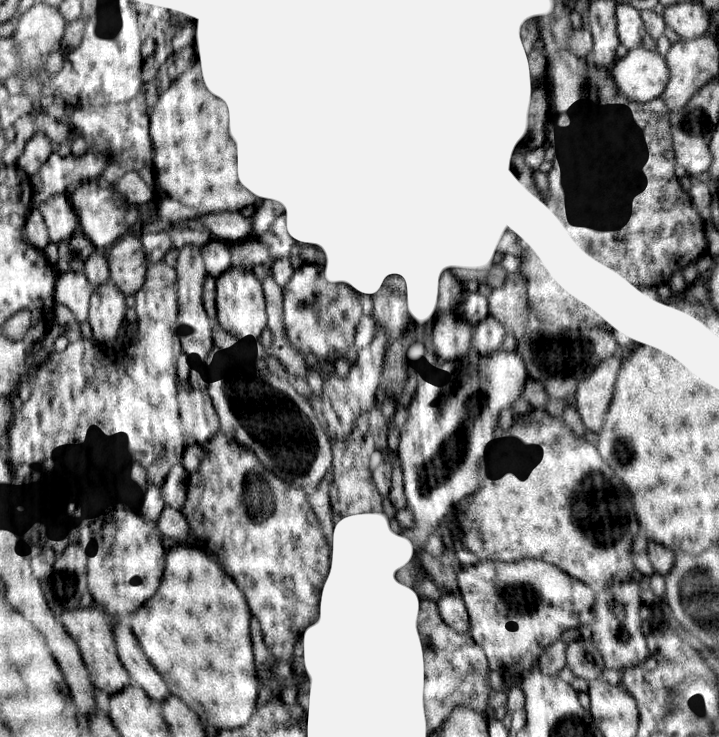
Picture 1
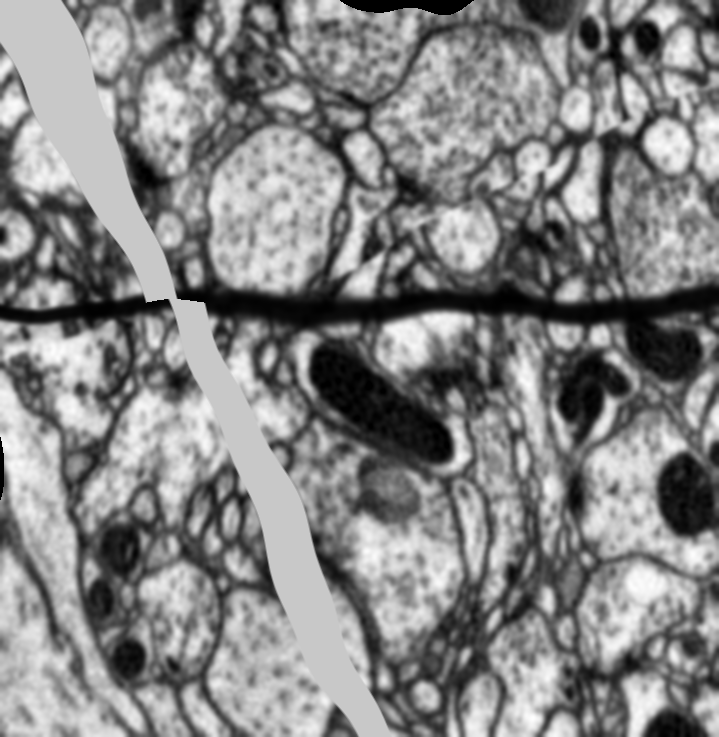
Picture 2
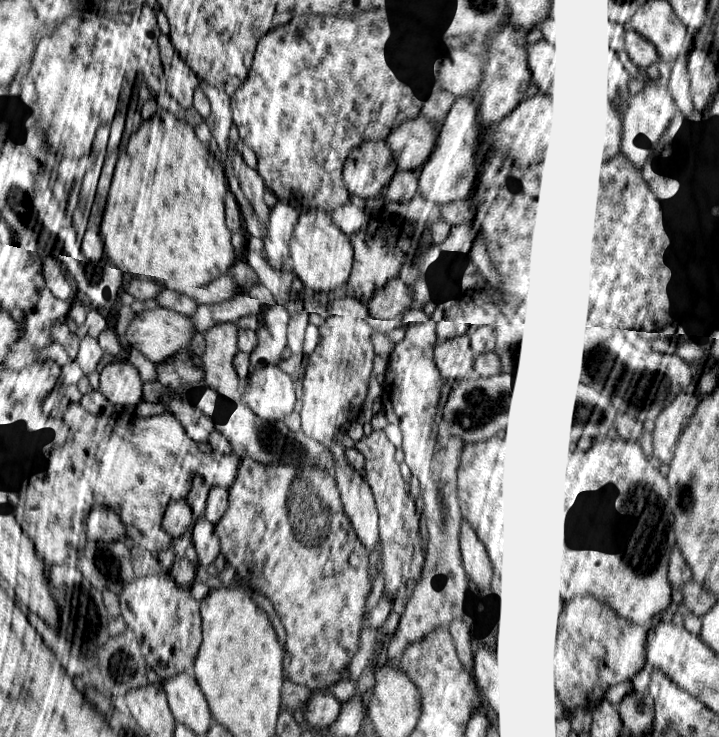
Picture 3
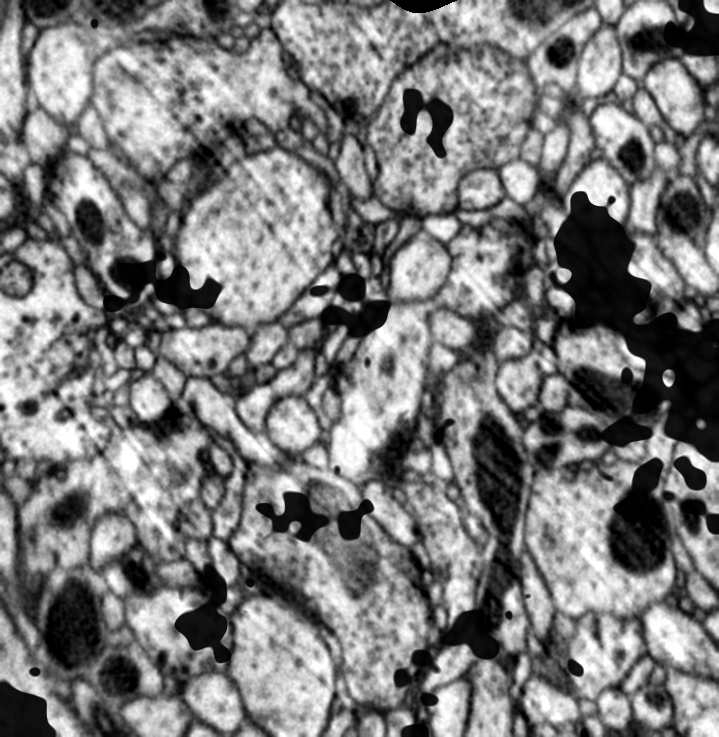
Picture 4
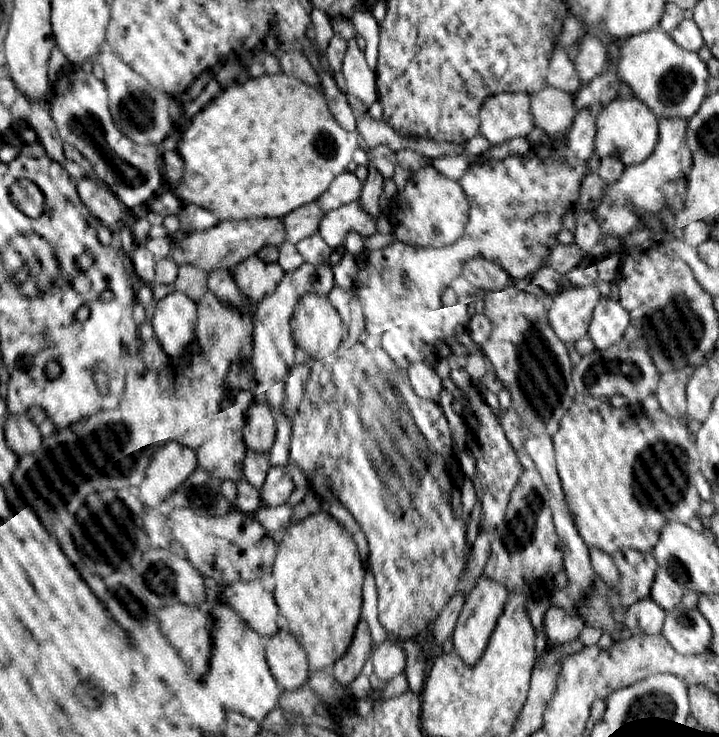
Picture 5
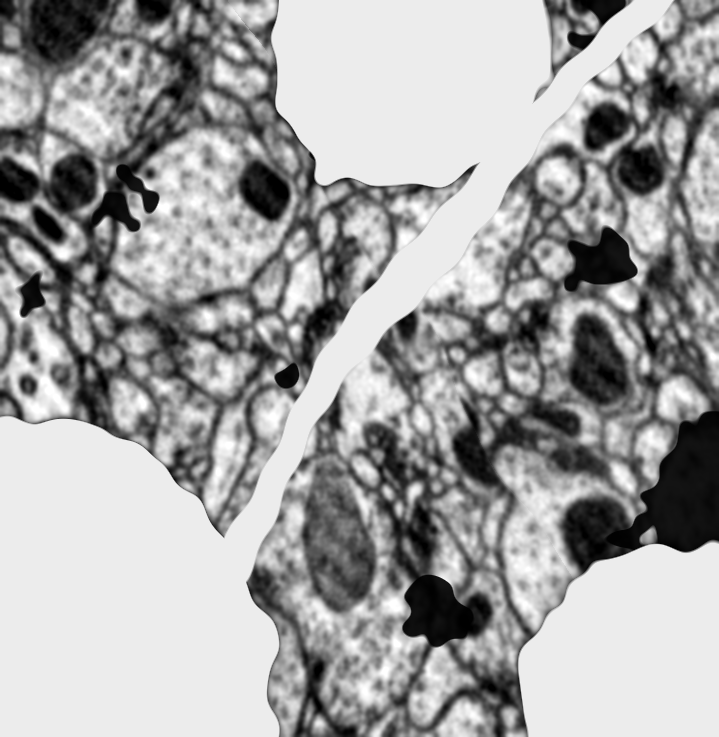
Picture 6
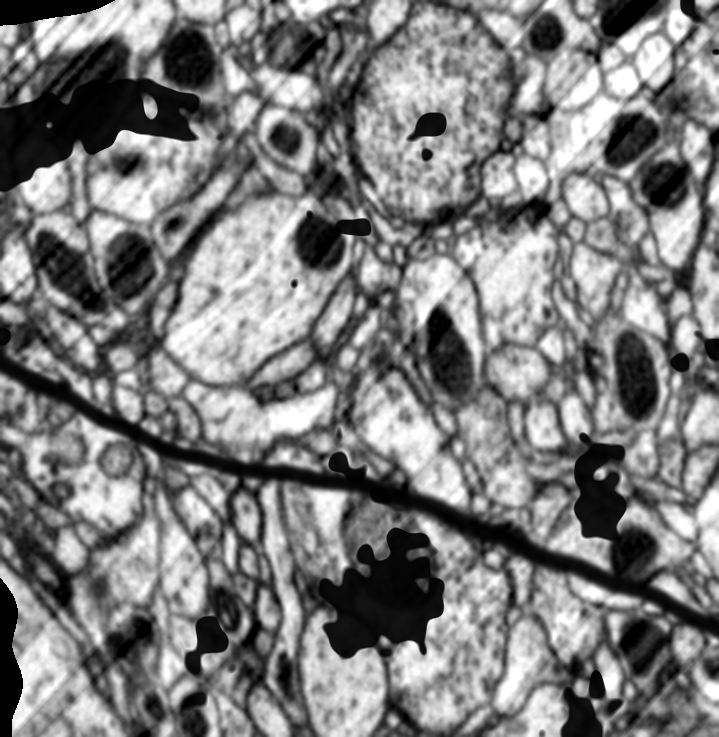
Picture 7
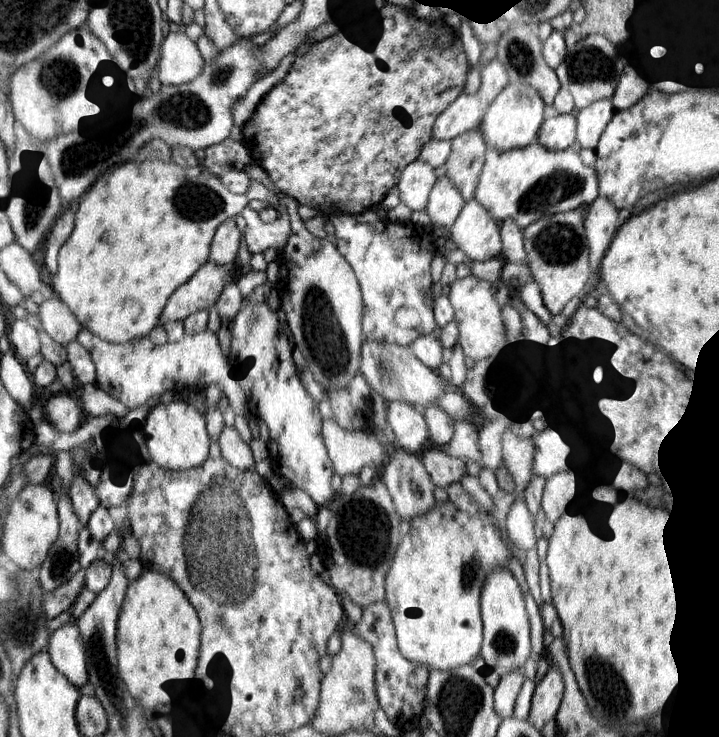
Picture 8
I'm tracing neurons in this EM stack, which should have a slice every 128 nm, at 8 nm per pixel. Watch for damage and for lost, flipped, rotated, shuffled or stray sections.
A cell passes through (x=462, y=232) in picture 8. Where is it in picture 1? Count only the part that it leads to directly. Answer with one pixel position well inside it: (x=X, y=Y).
(x=641, y=75)

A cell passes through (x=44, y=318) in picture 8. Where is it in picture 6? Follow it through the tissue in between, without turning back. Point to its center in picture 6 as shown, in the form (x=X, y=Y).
(x=126, y=305)

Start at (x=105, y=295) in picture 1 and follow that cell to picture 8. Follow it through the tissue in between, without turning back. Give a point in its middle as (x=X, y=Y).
(x=64, y=412)

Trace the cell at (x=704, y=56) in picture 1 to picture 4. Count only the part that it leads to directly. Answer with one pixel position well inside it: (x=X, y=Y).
(x=643, y=219)

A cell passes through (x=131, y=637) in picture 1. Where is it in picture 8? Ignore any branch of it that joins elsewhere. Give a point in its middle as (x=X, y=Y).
(x=67, y=649)

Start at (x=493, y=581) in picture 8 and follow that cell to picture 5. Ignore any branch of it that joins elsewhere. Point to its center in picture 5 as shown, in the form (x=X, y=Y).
(x=694, y=563)

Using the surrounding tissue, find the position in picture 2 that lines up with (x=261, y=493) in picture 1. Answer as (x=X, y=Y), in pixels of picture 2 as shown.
(x=384, y=492)

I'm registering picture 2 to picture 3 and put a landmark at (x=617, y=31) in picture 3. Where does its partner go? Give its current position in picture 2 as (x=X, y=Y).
(x=648, y=70)

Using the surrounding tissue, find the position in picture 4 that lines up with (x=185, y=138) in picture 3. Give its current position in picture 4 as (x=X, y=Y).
(x=301, y=162)

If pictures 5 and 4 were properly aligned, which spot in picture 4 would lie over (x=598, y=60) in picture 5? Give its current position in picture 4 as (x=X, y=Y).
(x=562, y=136)

